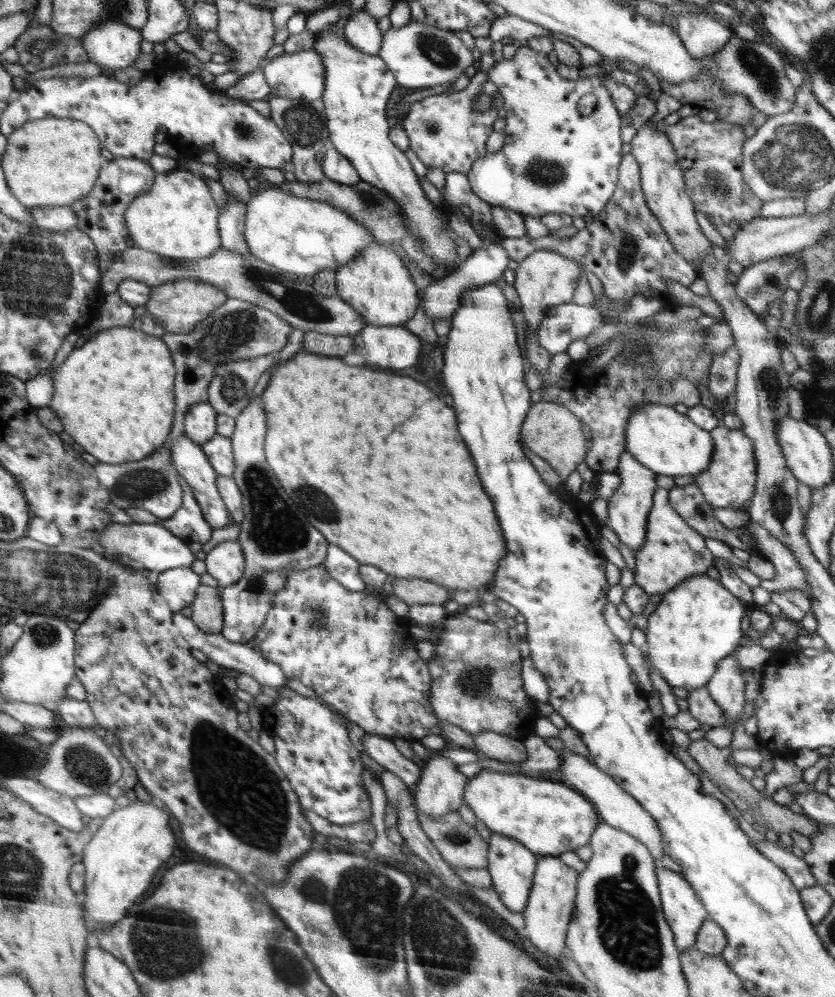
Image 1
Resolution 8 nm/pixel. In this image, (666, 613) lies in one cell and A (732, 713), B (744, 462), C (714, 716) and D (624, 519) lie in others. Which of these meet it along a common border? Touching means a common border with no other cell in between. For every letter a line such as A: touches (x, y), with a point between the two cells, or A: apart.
A: touches (717, 666)
B: apart
C: touches (696, 687)
D: apart

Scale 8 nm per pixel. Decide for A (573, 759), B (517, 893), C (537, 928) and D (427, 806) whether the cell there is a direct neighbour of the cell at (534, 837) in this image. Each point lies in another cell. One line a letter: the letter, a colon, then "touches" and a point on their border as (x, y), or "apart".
A: touches (584, 796)
B: touches (517, 841)
C: touches (547, 854)
D: touches (464, 789)

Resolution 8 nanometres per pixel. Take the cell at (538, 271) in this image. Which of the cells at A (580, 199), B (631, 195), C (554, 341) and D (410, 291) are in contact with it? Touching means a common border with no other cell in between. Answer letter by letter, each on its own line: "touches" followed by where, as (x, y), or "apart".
A: apart
B: touches (557, 252)
C: touches (546, 313)
D: apart

